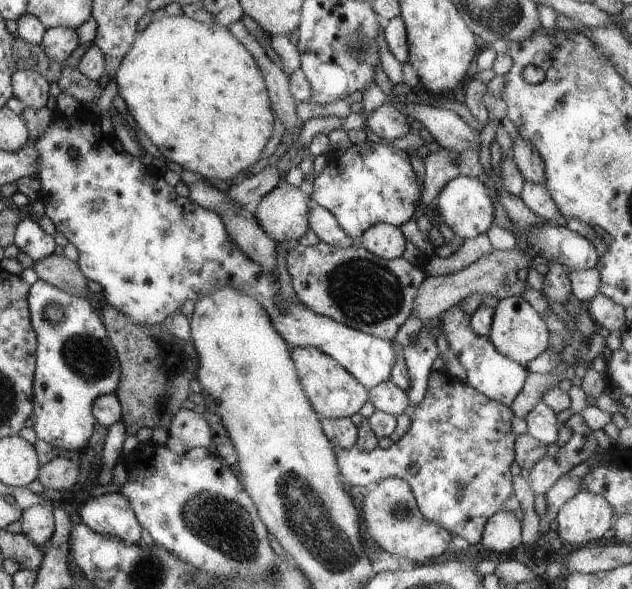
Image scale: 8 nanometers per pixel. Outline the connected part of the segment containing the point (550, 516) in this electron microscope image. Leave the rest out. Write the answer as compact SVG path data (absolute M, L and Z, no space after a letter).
M563 473L545 495L547 514L540 519L540 534L547 535L550 532L550 523L557 518L558 510L570 498L573 498L583 487L583 479L570 477Z

